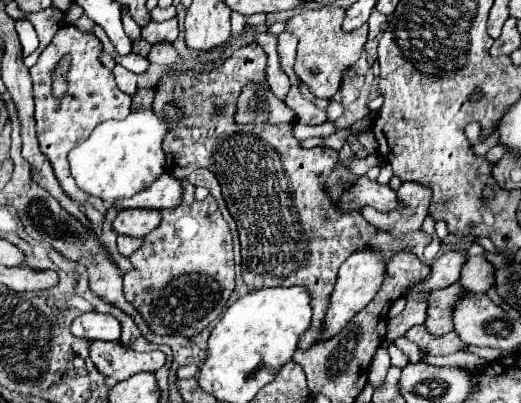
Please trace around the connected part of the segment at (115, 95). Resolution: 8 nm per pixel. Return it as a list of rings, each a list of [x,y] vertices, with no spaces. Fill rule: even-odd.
[[[67,23],[61,29],[57,29],[51,43],[47,47],[43,47],[37,63],[29,69],[29,75],[31,75],[31,81],[33,81],[37,139],[39,139],[39,147],[43,151],[43,155],[51,161],[51,167],[53,167],[55,177],[59,179],[63,191],[79,207],[91,205],[101,215],[105,215],[107,213],[105,203],[101,199],[93,199],[93,195],[85,195],[77,187],[73,175],[69,173],[69,161],[67,161],[69,151],[73,147],[77,147],[77,143],[83,143],[99,123],[109,121],[109,119],[125,119],[131,113],[131,95],[125,95],[117,87],[117,83],[113,79],[113,71],[107,69],[99,61],[101,51],[103,51],[101,41],[95,35],[83,33],[75,25]],[[63,55],[71,55],[71,69],[69,69],[69,75],[67,75],[69,89],[67,89],[67,95],[63,99],[55,99],[51,95],[51,71]]]

